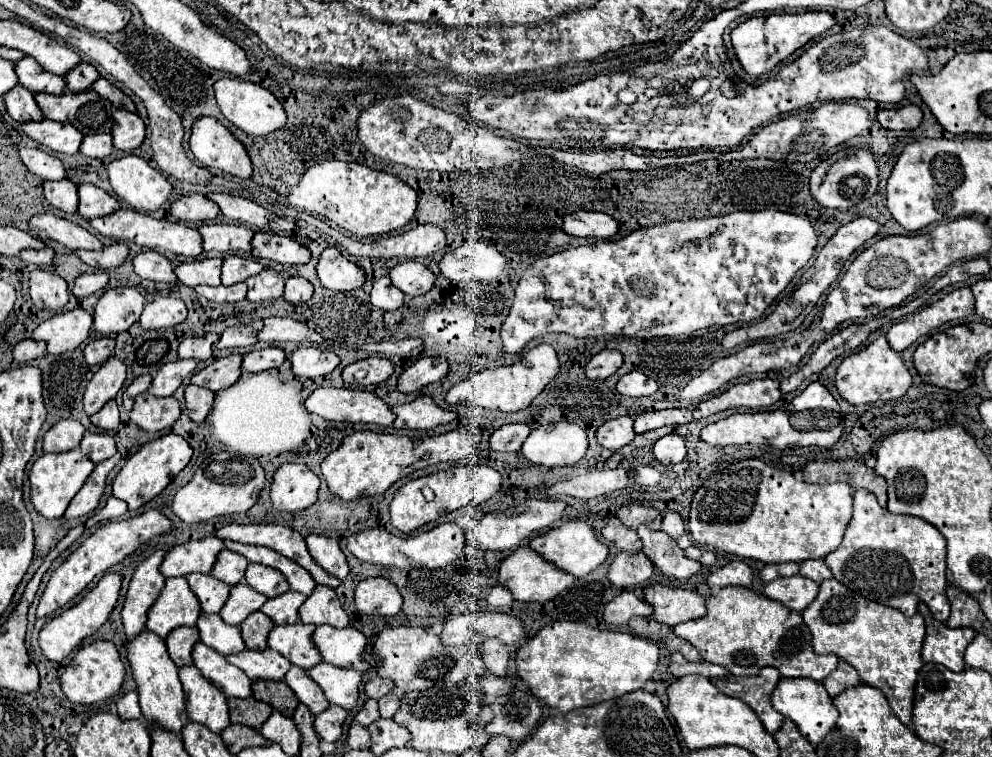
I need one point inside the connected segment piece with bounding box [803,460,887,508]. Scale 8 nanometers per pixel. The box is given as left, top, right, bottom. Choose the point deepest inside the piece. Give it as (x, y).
(821, 471)

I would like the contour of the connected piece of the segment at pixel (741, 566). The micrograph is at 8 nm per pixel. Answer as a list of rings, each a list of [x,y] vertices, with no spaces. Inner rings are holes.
[[[731,560],[727,566],[709,574],[709,588],[725,588],[725,586],[751,586],[751,568],[743,560]]]

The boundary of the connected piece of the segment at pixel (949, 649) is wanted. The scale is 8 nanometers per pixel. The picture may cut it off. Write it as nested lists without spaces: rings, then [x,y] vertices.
[[[919,604],[917,610],[925,616],[927,634],[921,648],[923,662],[937,662],[953,672],[961,672],[965,668],[963,652],[967,644],[975,638],[975,632],[971,628],[949,628],[943,622],[937,622],[925,604]]]

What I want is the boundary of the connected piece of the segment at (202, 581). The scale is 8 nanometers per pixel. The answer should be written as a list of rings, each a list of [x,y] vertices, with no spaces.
[[[189,574],[187,582],[203,612],[219,612],[225,606],[229,598],[229,586],[225,582],[219,582],[211,574]]]

